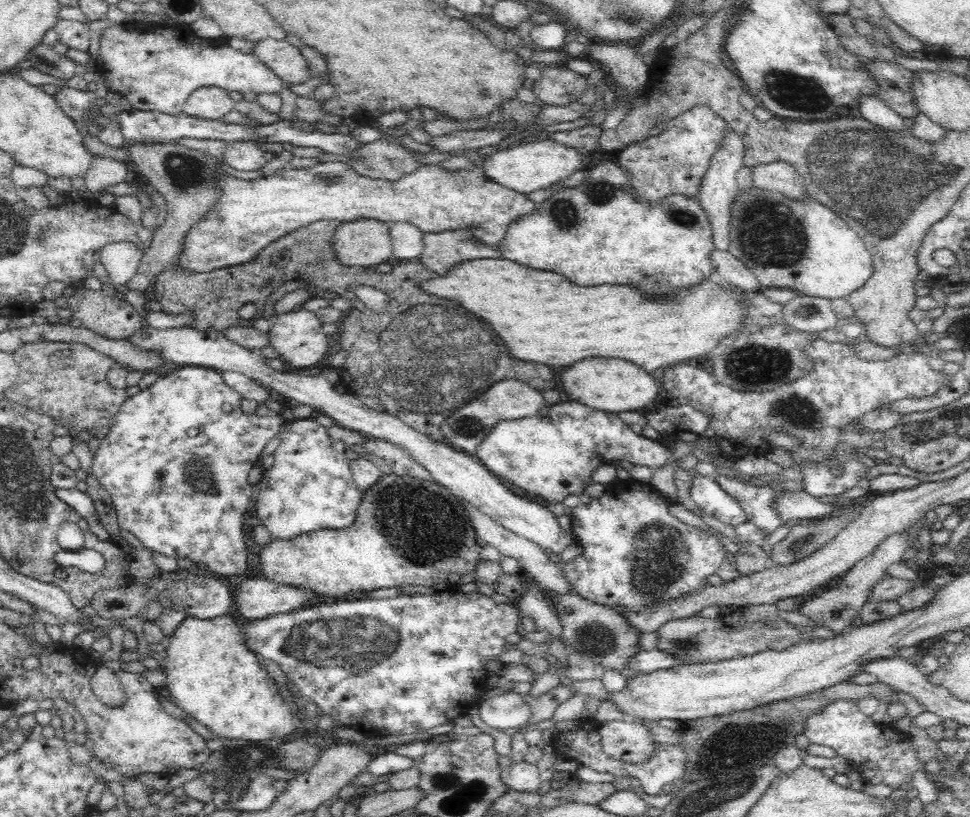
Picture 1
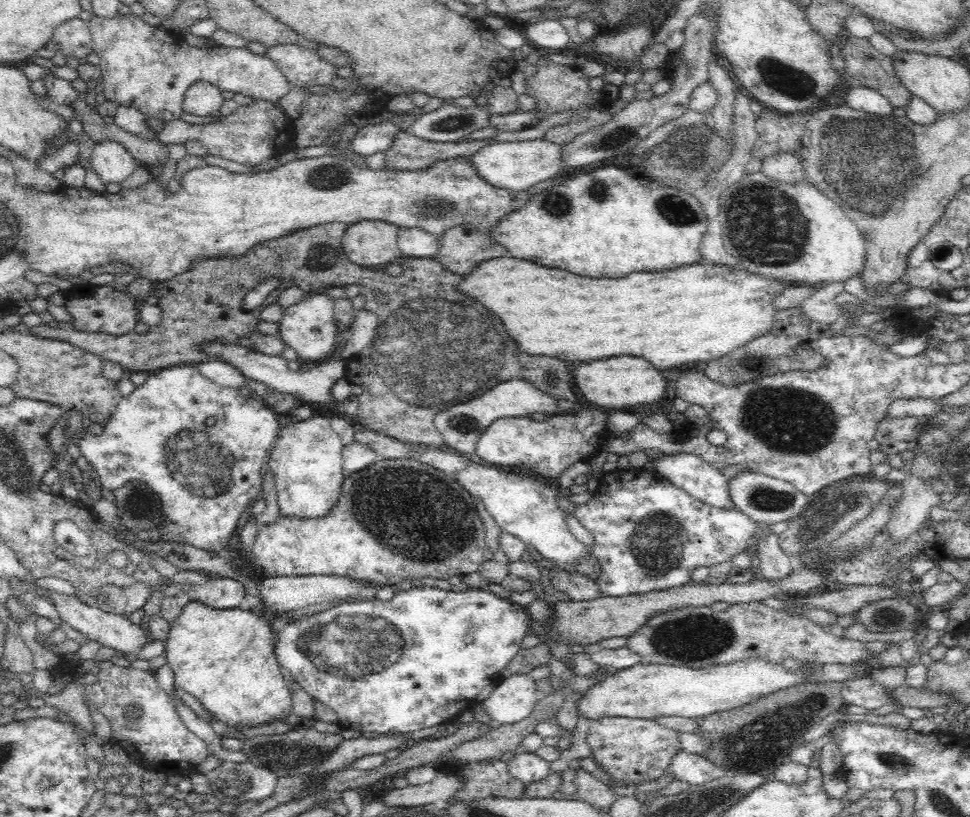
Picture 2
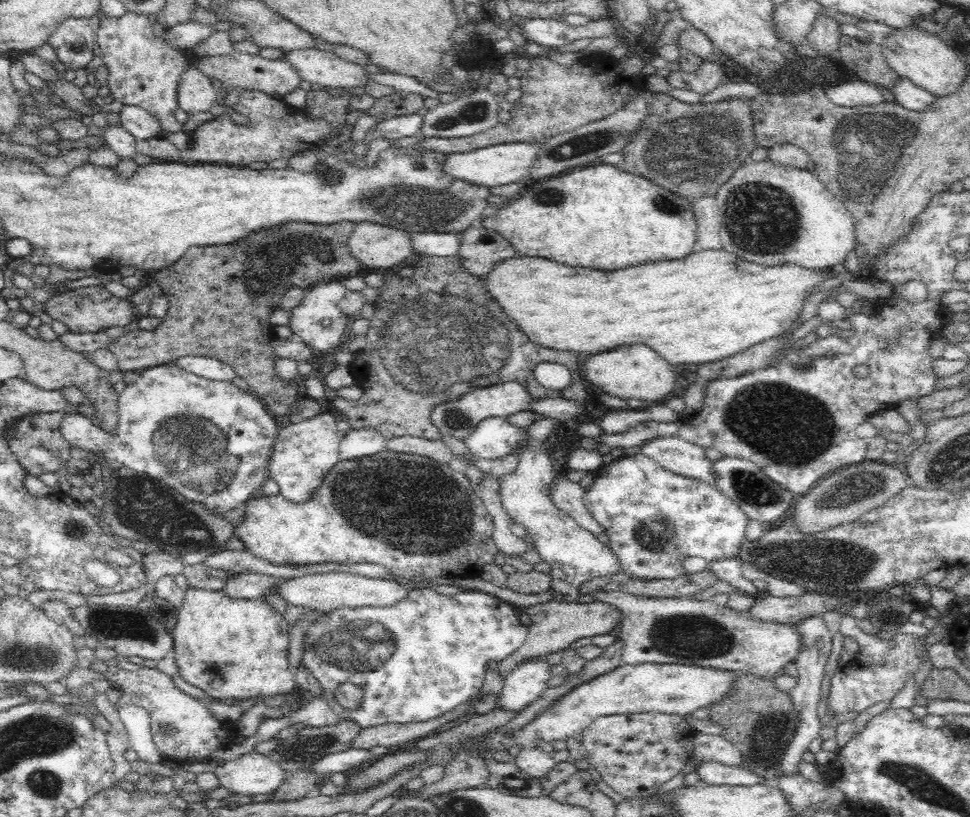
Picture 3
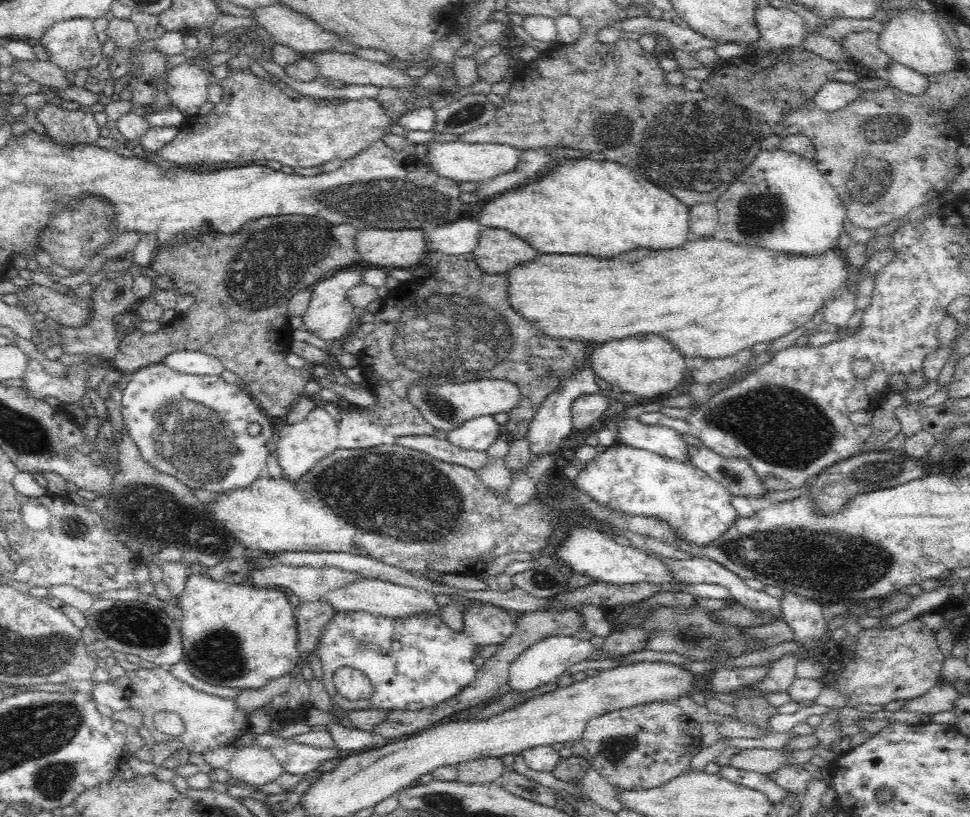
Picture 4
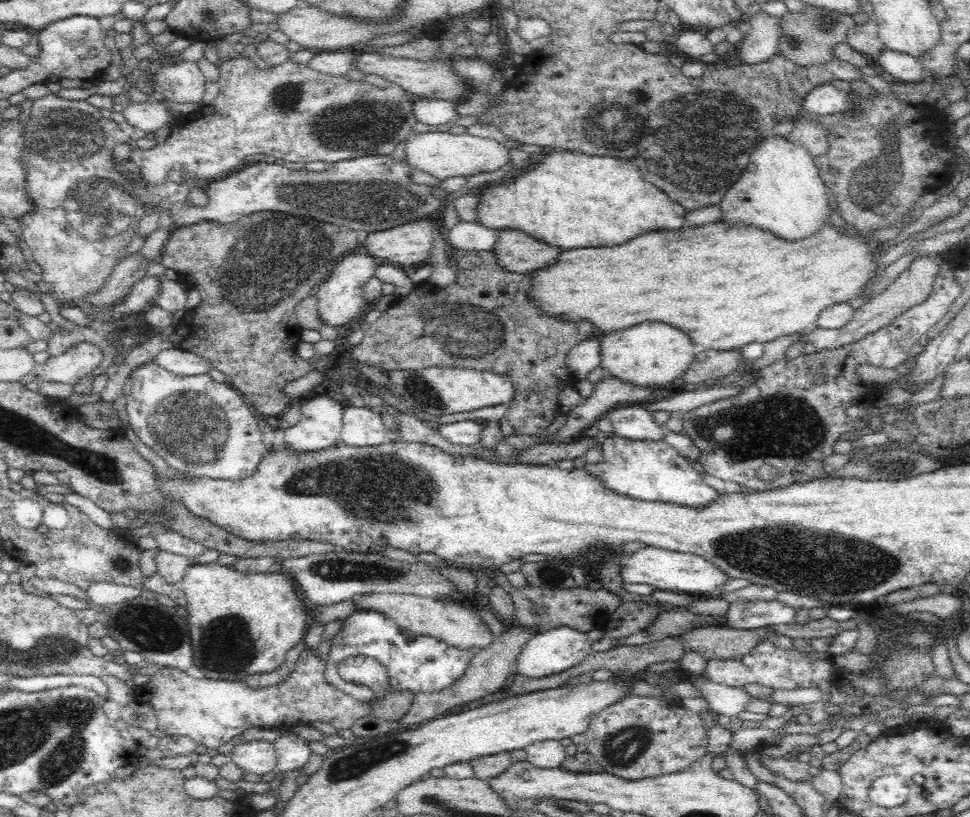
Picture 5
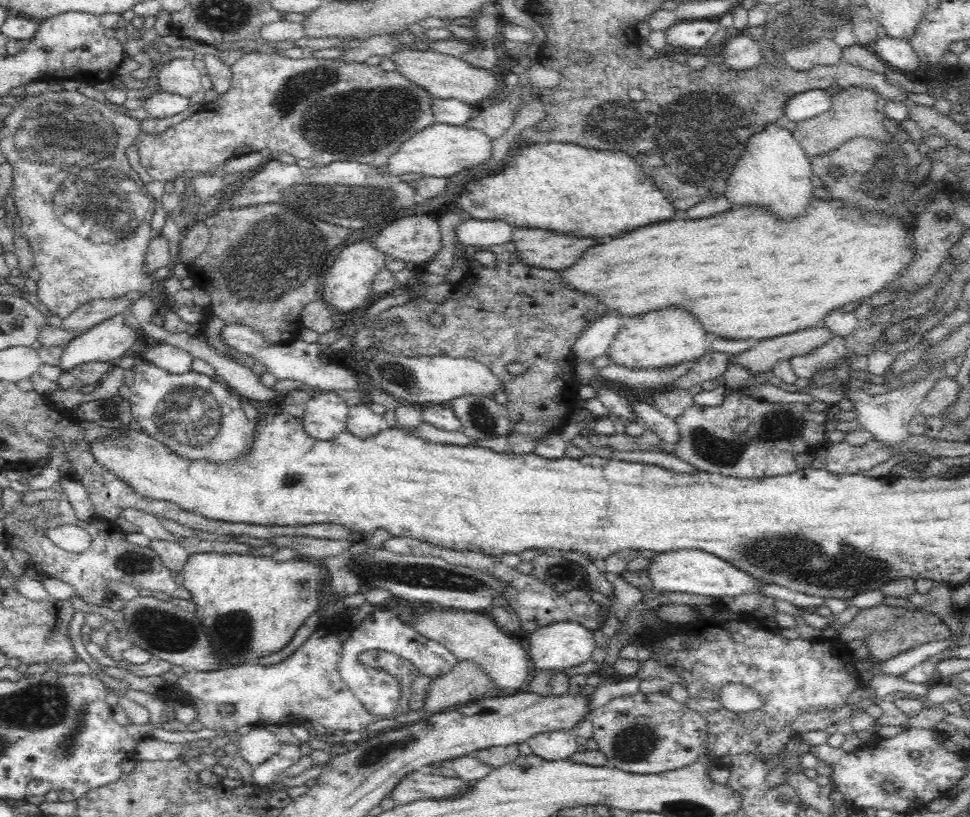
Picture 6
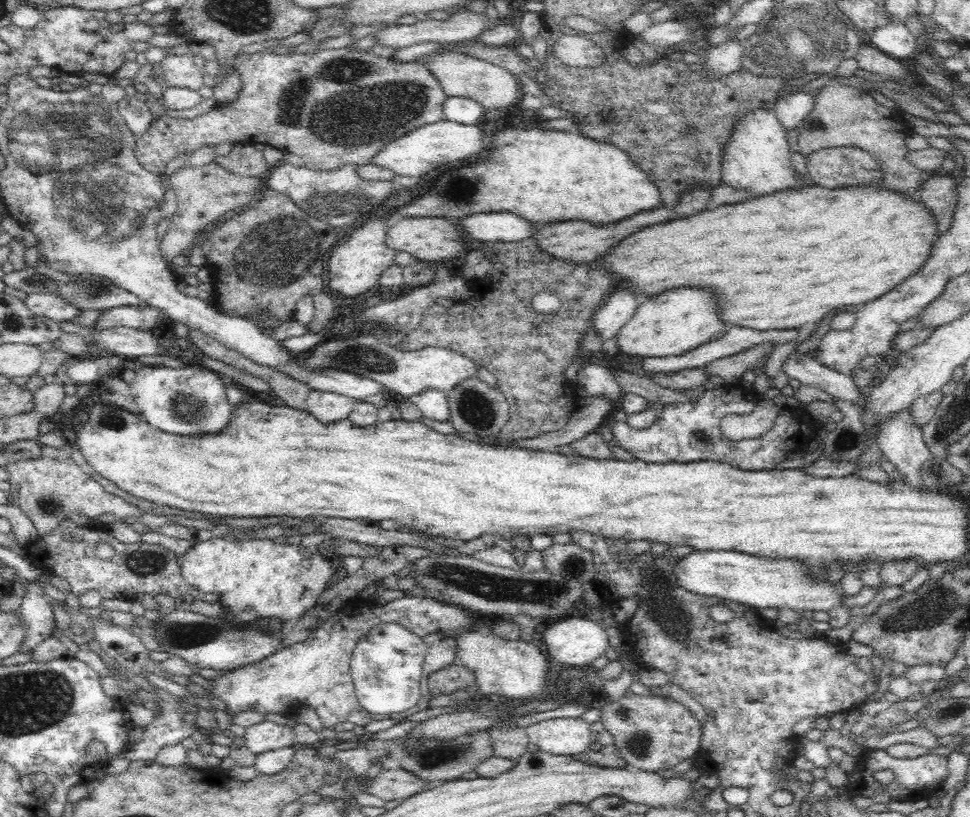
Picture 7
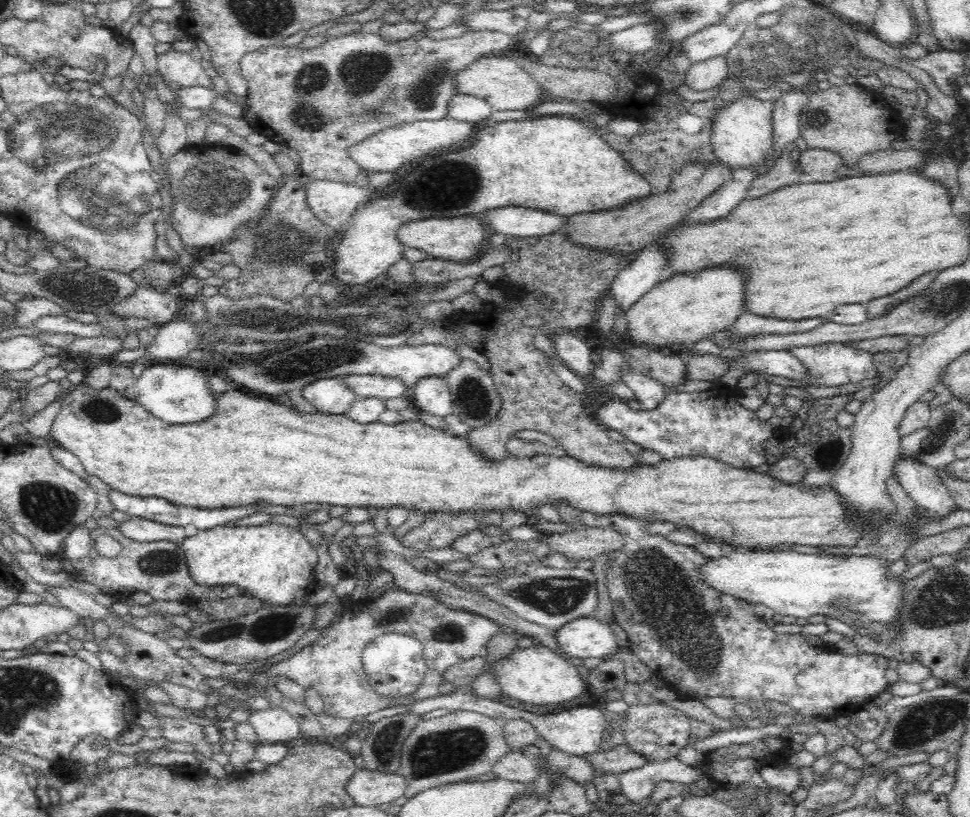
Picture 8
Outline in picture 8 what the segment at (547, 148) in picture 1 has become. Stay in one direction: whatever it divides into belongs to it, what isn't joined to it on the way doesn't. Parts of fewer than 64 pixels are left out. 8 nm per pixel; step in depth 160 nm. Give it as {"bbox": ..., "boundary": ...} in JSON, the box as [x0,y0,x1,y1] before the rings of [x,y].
{"bbox":[346,116,477,172],"boundary":[[[450,116],[440,120],[414,120],[414,122],[402,122],[396,126],[388,126],[384,130],[378,130],[360,142],[348,146],[346,152],[363,172],[394,172],[402,166],[408,166],[408,162],[414,162],[423,158],[424,152],[430,150],[458,150],[462,148],[470,136],[477,129],[473,123],[456,120]]]}

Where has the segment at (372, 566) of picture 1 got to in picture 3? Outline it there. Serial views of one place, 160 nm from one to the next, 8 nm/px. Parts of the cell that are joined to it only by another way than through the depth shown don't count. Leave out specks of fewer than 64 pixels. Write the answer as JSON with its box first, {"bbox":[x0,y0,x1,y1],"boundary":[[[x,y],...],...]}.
{"bbox":[233,449,499,582],"boundary":[[[385,449],[384,451],[364,458],[341,459],[330,466],[328,474],[322,478],[322,484],[310,494],[306,502],[290,502],[279,492],[275,495],[265,495],[256,492],[255,495],[246,498],[243,504],[244,514],[238,525],[234,526],[233,536],[241,540],[245,549],[254,556],[264,558],[272,564],[320,564],[320,562],[370,562],[384,565],[391,574],[396,574],[400,581],[410,580],[411,577],[424,577],[425,581],[432,582],[436,577],[469,577],[481,576],[481,568],[492,563],[494,557],[499,553],[495,540],[493,539],[494,521],[483,500],[475,493],[472,481],[464,474],[462,468],[454,465],[444,464],[428,457],[416,456],[410,453],[398,453]]]}

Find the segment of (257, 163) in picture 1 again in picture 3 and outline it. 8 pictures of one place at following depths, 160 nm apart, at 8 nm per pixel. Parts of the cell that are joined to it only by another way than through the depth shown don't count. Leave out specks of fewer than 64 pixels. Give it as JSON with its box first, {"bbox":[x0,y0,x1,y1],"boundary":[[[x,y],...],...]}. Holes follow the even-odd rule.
{"bbox":[137,88,347,167],"boundary":[[[236,88],[238,92],[238,102],[231,106],[232,113],[222,113],[220,116],[214,117],[209,121],[205,121],[196,127],[192,132],[188,132],[188,144],[186,148],[178,148],[170,143],[166,137],[148,138],[148,140],[137,140],[137,150],[142,154],[160,158],[164,162],[169,163],[193,163],[193,162],[216,162],[226,165],[236,165],[246,167],[251,162],[270,162],[282,158],[289,160],[293,156],[304,154],[305,152],[318,152],[324,145],[328,144],[333,138],[341,133],[342,128],[347,125],[345,120],[343,124],[334,127],[331,122],[322,118],[310,118],[306,111],[302,108],[292,107],[283,100],[278,100],[261,90],[246,90],[245,88]],[[238,113],[248,118],[247,124],[234,123],[232,114]]]}

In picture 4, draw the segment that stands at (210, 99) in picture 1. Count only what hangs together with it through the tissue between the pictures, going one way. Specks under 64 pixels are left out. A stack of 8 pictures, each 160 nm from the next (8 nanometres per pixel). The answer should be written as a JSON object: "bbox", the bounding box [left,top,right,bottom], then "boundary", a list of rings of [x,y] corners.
{"bbox":[166,61,208,118],"boundary":[[[192,61],[178,64],[166,76],[170,104],[179,108],[185,118],[198,115],[198,108],[208,103],[207,73]]]}

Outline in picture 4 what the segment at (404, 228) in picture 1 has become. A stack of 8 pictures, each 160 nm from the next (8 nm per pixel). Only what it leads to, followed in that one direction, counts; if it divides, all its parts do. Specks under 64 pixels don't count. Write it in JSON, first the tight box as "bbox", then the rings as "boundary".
{"bbox":[426,215,482,255],"boundary":[[[465,215],[462,219],[439,226],[426,236],[428,251],[448,255],[473,253],[482,228],[474,215]]]}

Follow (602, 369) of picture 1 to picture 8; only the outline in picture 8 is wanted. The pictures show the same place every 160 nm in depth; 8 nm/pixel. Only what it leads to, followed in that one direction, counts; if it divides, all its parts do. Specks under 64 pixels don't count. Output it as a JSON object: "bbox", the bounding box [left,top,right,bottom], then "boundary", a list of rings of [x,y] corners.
{"bbox":[626,264,746,348],"boundary":[[[718,264],[694,272],[670,273],[626,311],[630,339],[635,345],[650,348],[672,344],[692,346],[717,331],[731,328],[746,311],[744,282],[740,270]]]}

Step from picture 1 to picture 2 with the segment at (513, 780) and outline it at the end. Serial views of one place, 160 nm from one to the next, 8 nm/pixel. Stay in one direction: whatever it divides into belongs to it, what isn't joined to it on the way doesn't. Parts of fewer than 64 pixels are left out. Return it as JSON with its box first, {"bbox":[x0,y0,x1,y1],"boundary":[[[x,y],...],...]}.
{"bbox":[507,750,552,785],"boundary":[[[527,750],[516,754],[507,764],[510,775],[524,782],[524,785],[544,780],[552,772],[550,762]]]}

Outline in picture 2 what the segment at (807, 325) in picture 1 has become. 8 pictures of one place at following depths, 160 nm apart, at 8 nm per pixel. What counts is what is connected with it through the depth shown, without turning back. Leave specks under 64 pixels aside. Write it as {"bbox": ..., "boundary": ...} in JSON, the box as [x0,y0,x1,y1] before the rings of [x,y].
{"bbox":[800,280,845,325],"boundary":[[[845,280],[844,282],[826,283],[823,288],[814,292],[810,298],[801,302],[800,306],[804,309],[804,315],[810,321],[833,325],[842,312],[835,297],[845,290],[845,285]]]}

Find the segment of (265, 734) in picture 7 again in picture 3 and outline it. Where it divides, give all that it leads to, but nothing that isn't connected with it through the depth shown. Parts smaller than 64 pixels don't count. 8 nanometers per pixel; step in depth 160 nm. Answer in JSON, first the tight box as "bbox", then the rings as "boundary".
{"bbox":[214,749,285,796],"boundary":[[[255,749],[240,755],[236,759],[227,760],[219,768],[214,768],[214,773],[220,780],[222,787],[243,796],[272,793],[278,790],[285,780],[285,772],[278,763],[271,760],[268,755],[259,753]]]}

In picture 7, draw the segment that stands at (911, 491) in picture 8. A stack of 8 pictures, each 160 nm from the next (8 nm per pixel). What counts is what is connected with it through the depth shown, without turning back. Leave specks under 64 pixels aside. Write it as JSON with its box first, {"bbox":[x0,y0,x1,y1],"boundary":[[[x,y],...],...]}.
{"bbox":[878,409,931,491],"boundary":[[[909,409],[903,410],[895,414],[891,419],[888,419],[885,425],[880,425],[880,430],[878,430],[878,447],[880,447],[884,457],[893,464],[895,470],[903,475],[902,482],[906,483],[910,488],[920,489],[920,491],[926,489],[927,491],[928,488],[923,486],[921,466],[931,456],[923,442],[921,428],[921,426],[914,425]]]}

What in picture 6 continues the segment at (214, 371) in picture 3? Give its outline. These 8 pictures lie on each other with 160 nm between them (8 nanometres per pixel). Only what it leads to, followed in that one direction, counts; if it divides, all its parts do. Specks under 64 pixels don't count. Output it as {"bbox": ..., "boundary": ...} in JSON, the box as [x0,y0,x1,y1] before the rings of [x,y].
{"bbox":[138,343,193,374],"boundary":[[[167,343],[154,344],[147,348],[138,348],[138,353],[142,352],[141,361],[154,364],[172,374],[185,374],[191,372],[193,357],[180,348],[175,348]]]}

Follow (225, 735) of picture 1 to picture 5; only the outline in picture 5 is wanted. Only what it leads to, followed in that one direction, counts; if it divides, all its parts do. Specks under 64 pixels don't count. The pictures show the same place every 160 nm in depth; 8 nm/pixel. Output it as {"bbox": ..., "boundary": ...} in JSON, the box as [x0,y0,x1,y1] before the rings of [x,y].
{"bbox":[176,560,312,680],"boundary":[[[192,560],[192,564],[186,569],[182,581],[176,585],[183,592],[187,598],[187,621],[189,624],[189,631],[194,651],[194,665],[198,666],[206,678],[213,678],[214,680],[244,680],[250,674],[258,674],[258,672],[270,672],[274,668],[280,666],[285,660],[286,653],[298,642],[305,637],[306,628],[311,623],[312,613],[311,606],[304,600],[303,596],[298,590],[298,585],[290,574],[285,572],[244,572],[243,570],[236,570],[230,565],[220,565],[220,563],[197,563]]]}

